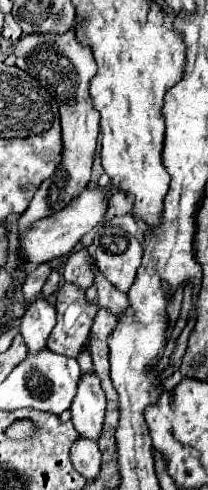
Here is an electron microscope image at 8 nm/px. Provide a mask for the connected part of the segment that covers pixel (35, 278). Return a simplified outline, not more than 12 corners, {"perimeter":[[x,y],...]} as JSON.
{"perimeter":[[41,263],[27,275],[23,295],[31,303],[51,273],[49,263]]}

